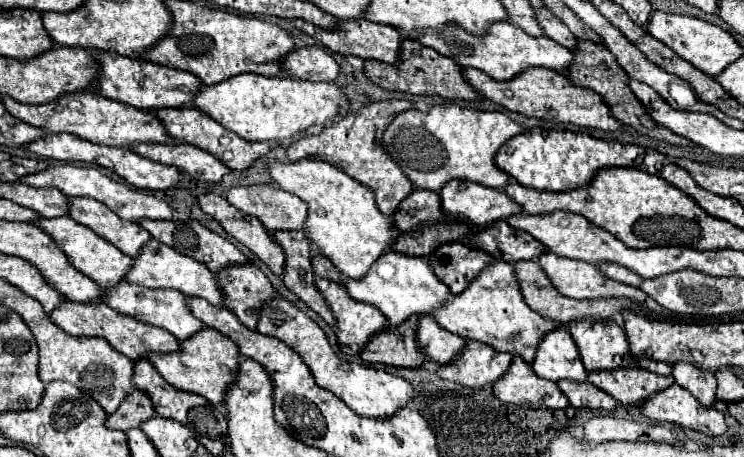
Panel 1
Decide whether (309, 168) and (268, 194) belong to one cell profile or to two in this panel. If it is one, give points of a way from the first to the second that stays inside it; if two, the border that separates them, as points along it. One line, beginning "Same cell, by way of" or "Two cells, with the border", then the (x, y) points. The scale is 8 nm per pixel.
Two cells, with the border (273, 183), (280, 187), (280, 189), (283, 189), (284, 191), (289, 191), (290, 193), (297, 195), (308, 206), (307, 217), (304, 221), (304, 230)

